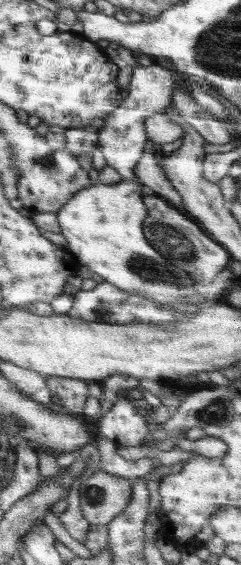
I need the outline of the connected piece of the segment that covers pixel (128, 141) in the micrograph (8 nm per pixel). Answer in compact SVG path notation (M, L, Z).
M155 63L150 67L139 66L134 68L130 81L130 92L121 100L119 106L106 120L99 130L99 147L106 159L108 166L113 167L123 178L133 180L135 177L134 168L142 157L144 144L147 142L144 121L156 113L166 113L166 107L172 107L172 94L182 87L182 73L175 69L168 70Z

